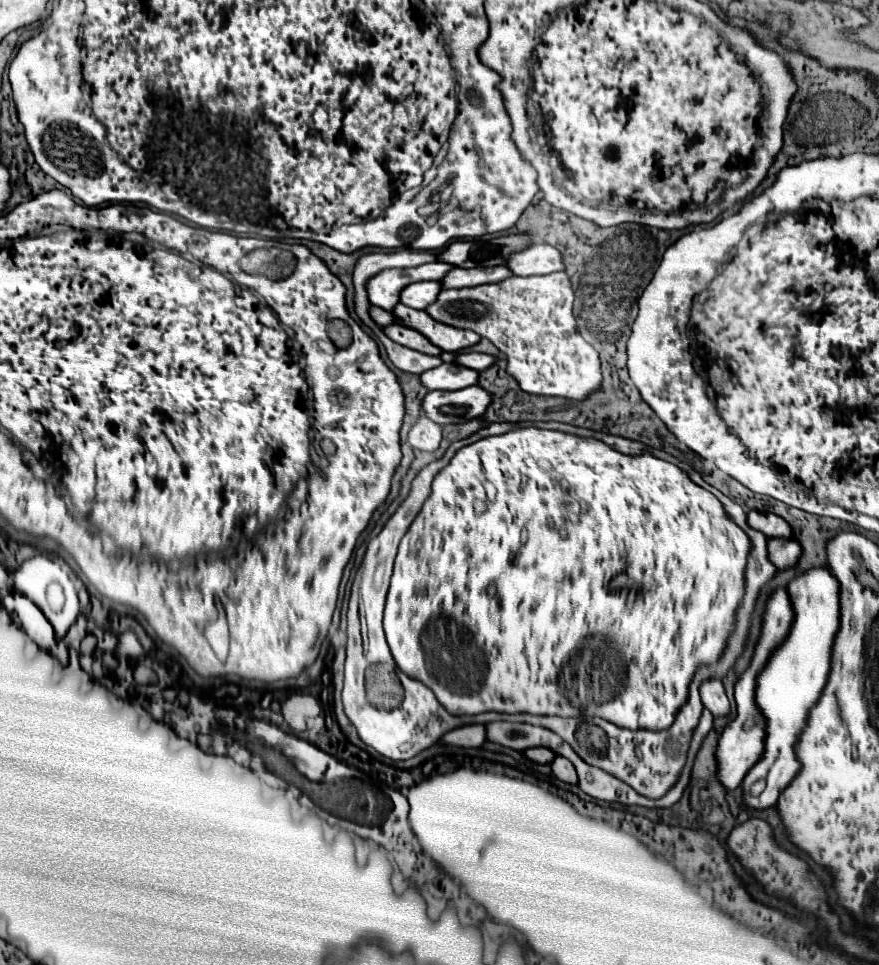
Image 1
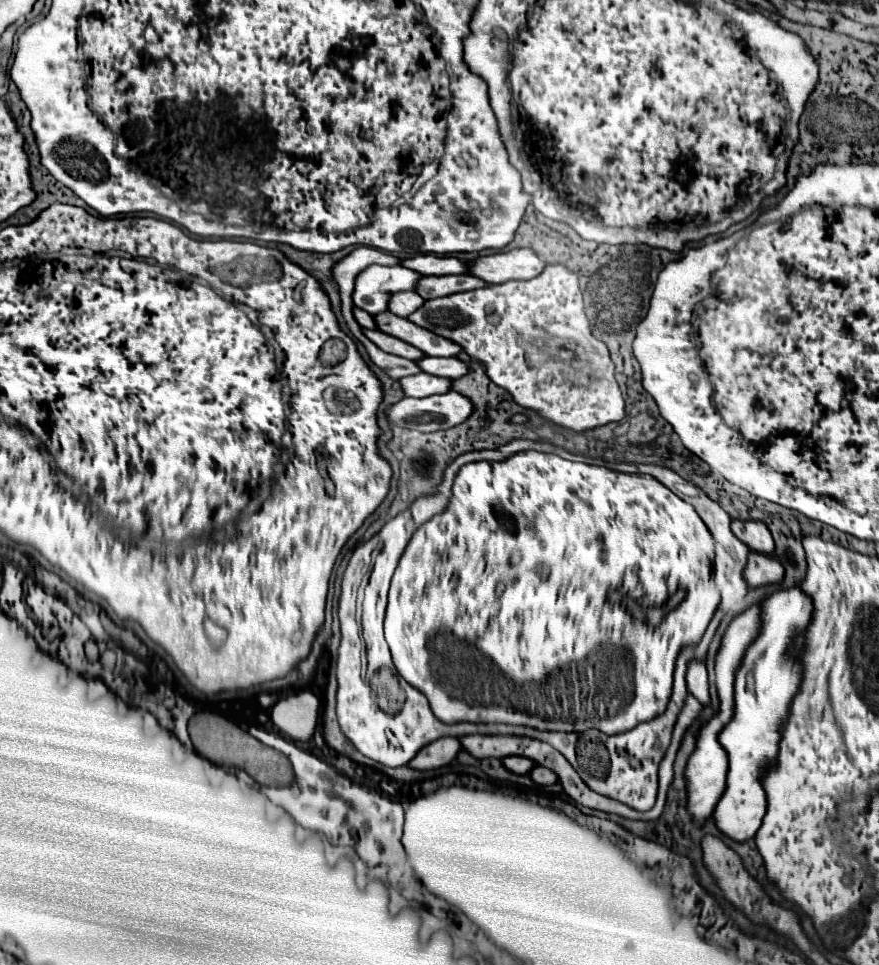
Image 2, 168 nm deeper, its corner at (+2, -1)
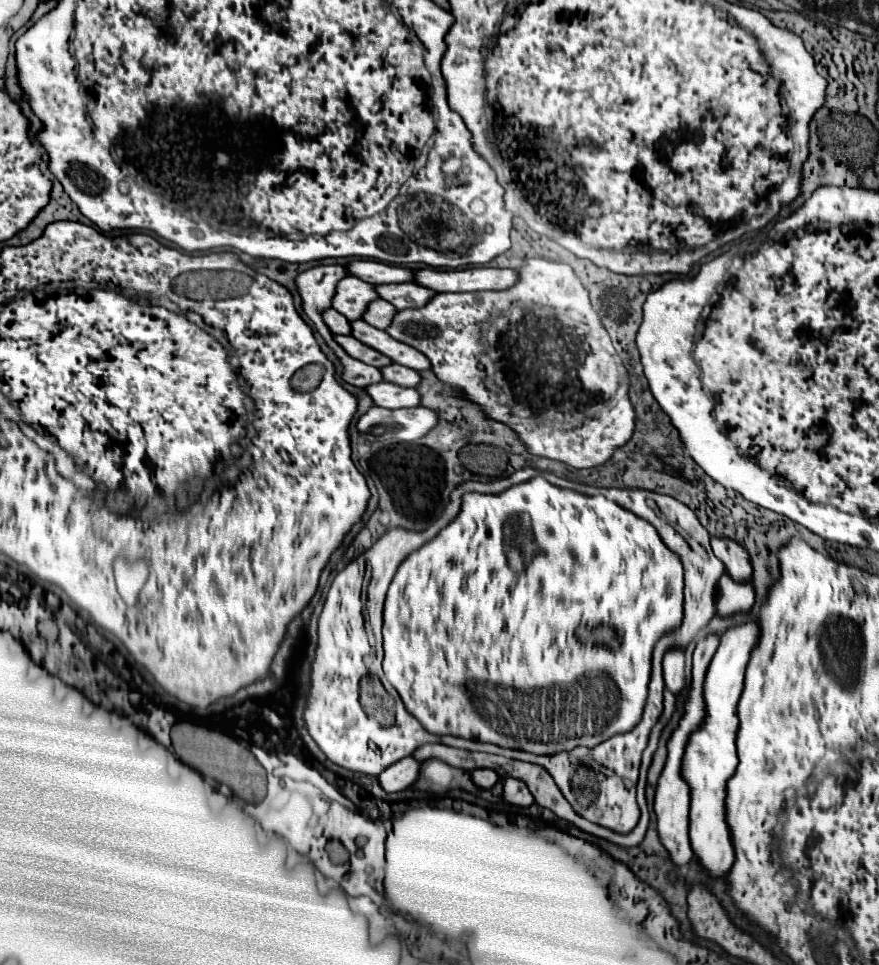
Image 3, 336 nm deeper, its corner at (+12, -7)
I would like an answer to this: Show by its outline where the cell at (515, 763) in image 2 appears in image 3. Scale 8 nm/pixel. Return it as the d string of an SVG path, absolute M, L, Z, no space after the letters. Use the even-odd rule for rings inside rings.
M475 769L471 771L471 777L479 787L493 787L499 781L499 773L491 769Z

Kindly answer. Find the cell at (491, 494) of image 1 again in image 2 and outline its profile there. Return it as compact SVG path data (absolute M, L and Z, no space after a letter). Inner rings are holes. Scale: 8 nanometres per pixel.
M525 451L503 463L479 461L461 467L453 483L453 497L449 501L449 507L441 515L435 515L431 521L427 521L415 531L413 539L409 541L399 561L399 567L393 575L391 589L389 589L385 639L389 643L397 673L411 687L419 689L429 699L433 715L443 723L463 723L463 721L507 723L507 725L533 727L539 731L563 731L563 733L583 733L589 729L597 729L601 733L615 735L621 731L629 731L641 721L649 721L657 717L657 713L665 711L665 705L669 703L669 689L673 685L673 661L677 659L677 653L681 651L683 645L691 645L701 639L701 633L705 633L717 605L719 605L719 593L717 587L713 585L713 537L709 529L705 529L705 523L699 521L697 513L693 513L691 505L677 499L675 493L665 489L659 481L653 481L653 477L615 473L605 467L565 461L559 459L557 455ZM627 597L631 597L635 603L639 603L645 609L655 609L659 613L657 617L661 617L659 623L657 621L655 625L649 623L647 615L643 619L635 619L627 611L627 605L631 601ZM547 637L551 637L551 655L561 655L561 657L531 657L531 651L527 649L547 649ZM531 679L533 681L547 679L543 687L545 699L539 701L543 703L547 701L545 707L551 709L551 713L563 713L565 705L571 705L575 709L573 713L583 713L583 703L585 707L589 707L587 713L579 715L579 719L555 719L555 721L547 721L537 715L523 713L521 697L515 697L517 695L515 687L519 689L523 687L523 683L529 685Z

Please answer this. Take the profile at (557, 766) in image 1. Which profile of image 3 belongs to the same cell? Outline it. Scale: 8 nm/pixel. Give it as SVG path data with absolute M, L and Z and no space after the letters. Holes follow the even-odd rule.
M505 779L505 793L503 799L513 805L529 807L533 803L533 795L521 779Z

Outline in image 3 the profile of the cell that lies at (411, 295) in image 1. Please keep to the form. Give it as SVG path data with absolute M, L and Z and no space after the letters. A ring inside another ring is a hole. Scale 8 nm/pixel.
M375 299L369 307L367 307L367 313L363 315L363 321L375 325L377 329L385 329L391 325L393 317L397 315L397 309L391 307L391 303L383 301L383 299Z

